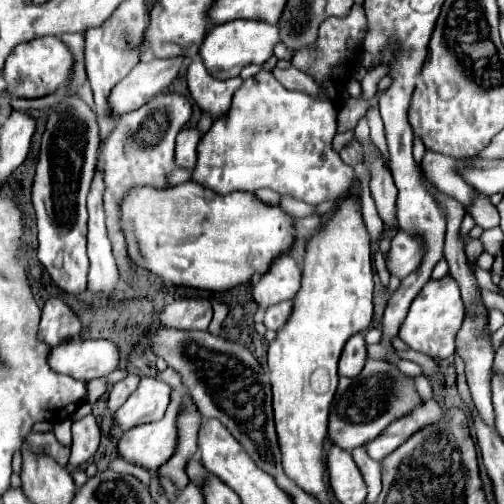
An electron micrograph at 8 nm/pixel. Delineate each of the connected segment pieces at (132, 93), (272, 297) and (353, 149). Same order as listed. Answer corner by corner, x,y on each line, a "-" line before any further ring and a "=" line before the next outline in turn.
152,60
140,62
124,80
120,80
110,96
108,96
108,114
114,118
132,112
150,98
154,98
160,90
164,90
176,76
178,68
174,60
=
290,254
280,256
268,270
268,274
252,282
252,300
260,308
274,306
284,300
292,300
300,290
300,270
=
352,140
348,146
344,146
344,148
340,150
340,156
342,156
342,160
344,160
346,164
354,166
354,160
362,160
362,158
364,158
362,148
360,148
360,142
358,142
358,140

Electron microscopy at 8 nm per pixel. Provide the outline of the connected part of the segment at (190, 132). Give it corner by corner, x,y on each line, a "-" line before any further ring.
196,126
180,130
176,138
176,166
192,168
196,164
196,146
202,138
202,132

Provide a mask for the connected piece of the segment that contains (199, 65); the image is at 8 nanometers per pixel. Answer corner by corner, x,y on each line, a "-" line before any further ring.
194,60
188,66
188,90
194,98
194,102
200,106
202,112
210,112
214,118
220,118
228,112
232,94
236,88
242,86
242,78
228,78
218,80
214,78
202,60

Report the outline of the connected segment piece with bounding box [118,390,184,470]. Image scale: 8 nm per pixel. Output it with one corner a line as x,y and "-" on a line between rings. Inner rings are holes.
172,390
170,406
166,410
166,416
160,422
142,424
128,432
118,442
118,452
122,458
140,464
148,470
158,470
162,464
166,464
178,444
178,428
176,420
180,414
184,402
184,394
178,390

